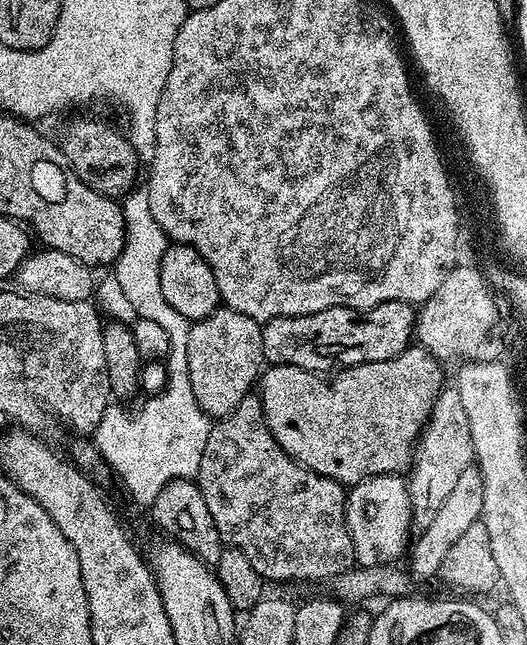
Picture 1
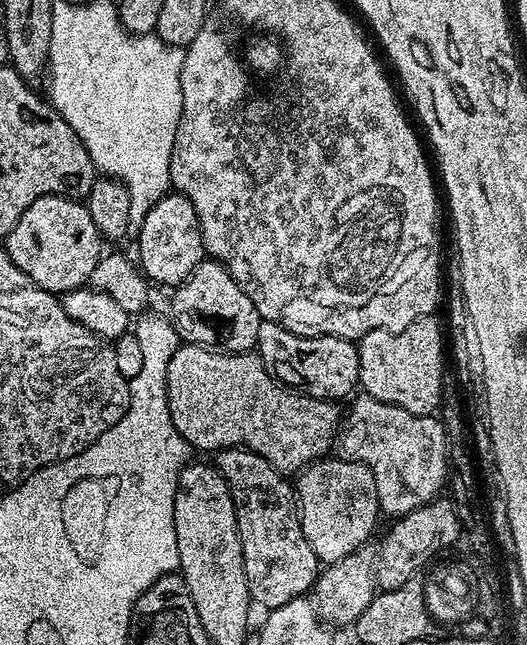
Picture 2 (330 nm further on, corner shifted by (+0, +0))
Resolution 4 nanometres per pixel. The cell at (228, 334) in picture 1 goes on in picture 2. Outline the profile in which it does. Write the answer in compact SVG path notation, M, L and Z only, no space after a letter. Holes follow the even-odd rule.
M206 258L190 274L190 278L175 289L170 319L186 344L200 344L221 352L251 352L256 347L258 326L262 323L254 302L246 298L242 286L224 269L223 264Z

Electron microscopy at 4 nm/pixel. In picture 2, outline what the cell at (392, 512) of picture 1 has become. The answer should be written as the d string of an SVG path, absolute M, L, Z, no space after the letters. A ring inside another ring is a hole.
M321 458L309 464L294 480L300 529L306 542L310 542L310 550L314 550L317 561L324 566L365 547L369 543L368 535L376 528L376 516L381 515L374 474L355 460L332 459Z

